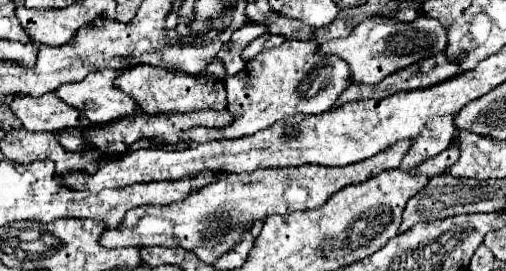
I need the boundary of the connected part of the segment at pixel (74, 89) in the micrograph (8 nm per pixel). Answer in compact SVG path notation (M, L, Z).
M106 68L106 70L96 70L90 72L84 80L80 82L72 82L72 84L62 84L60 90L56 90L56 96L60 100L64 100L66 104L74 106L76 110L80 110L92 124L106 124L106 122L118 122L124 120L128 116L136 116L140 112L140 106L128 96L124 94L120 88L114 86L114 80L118 78L118 70Z

